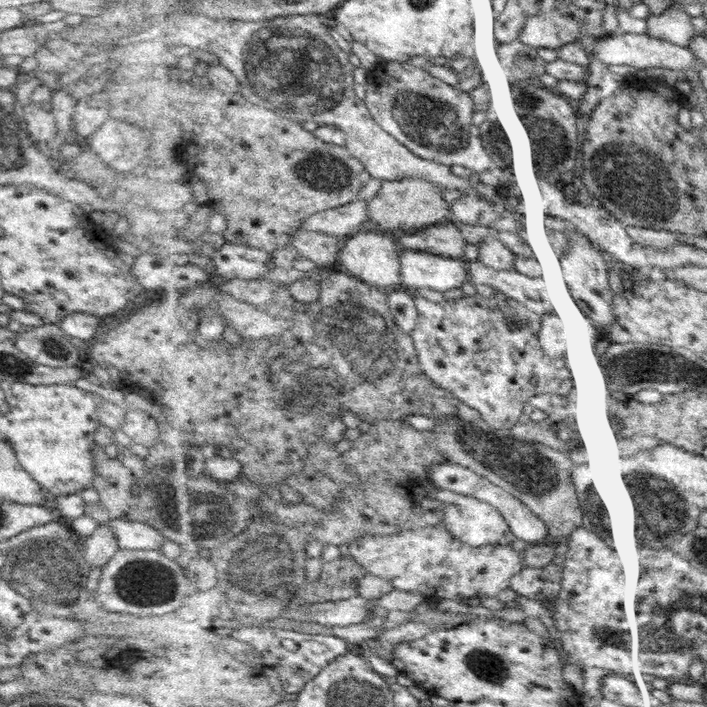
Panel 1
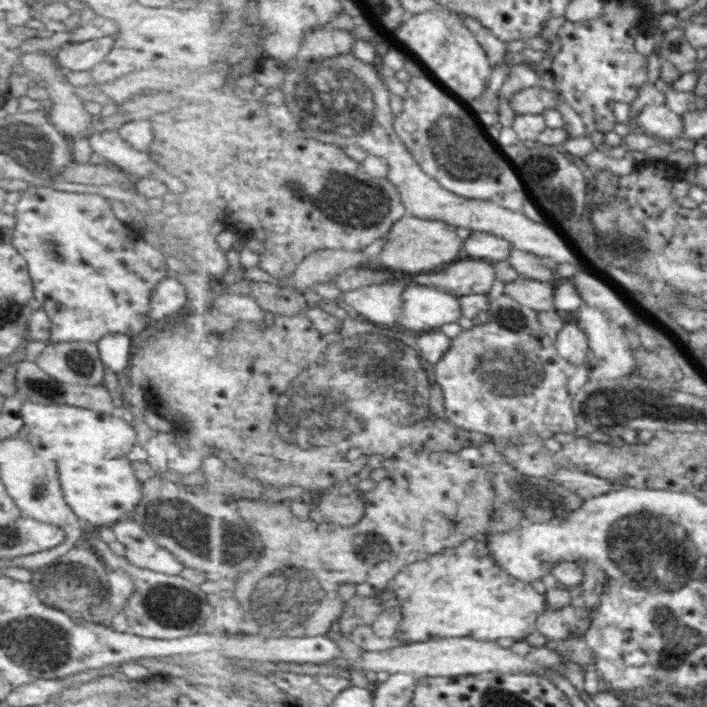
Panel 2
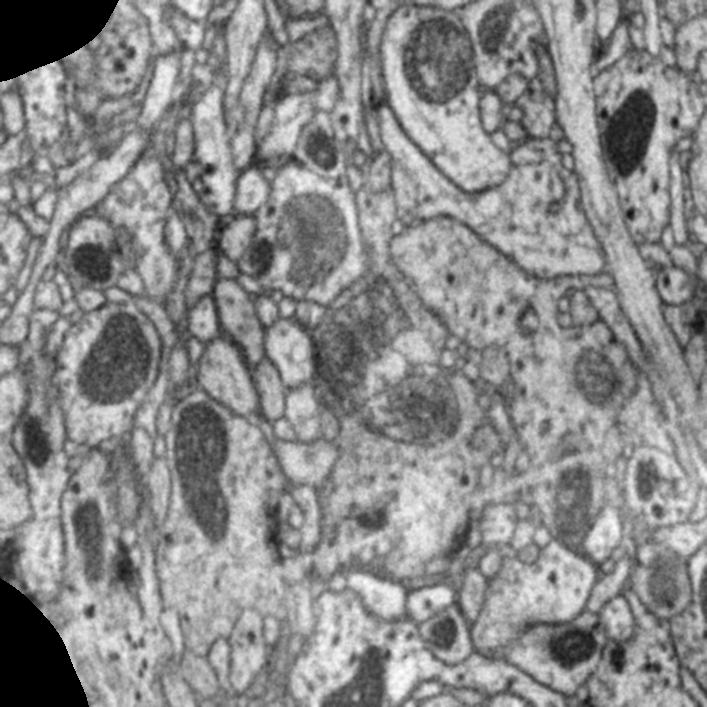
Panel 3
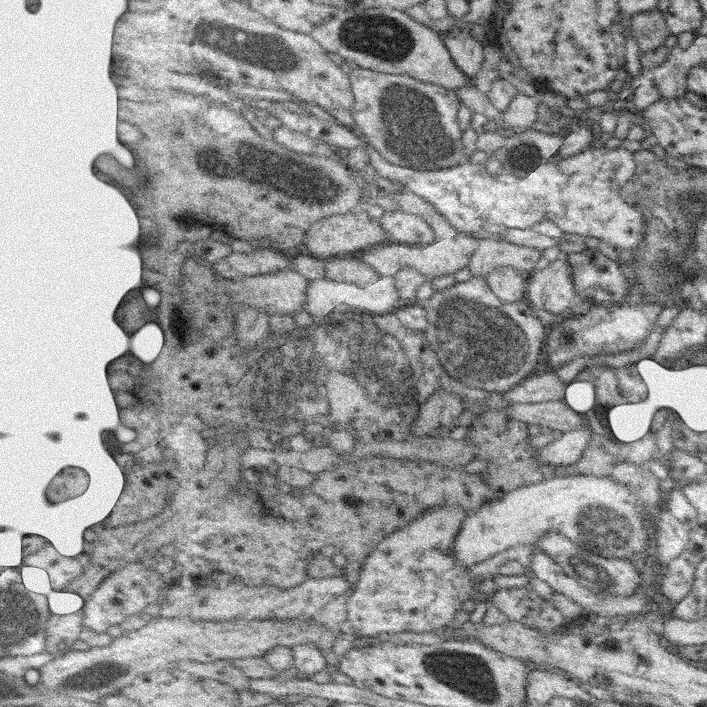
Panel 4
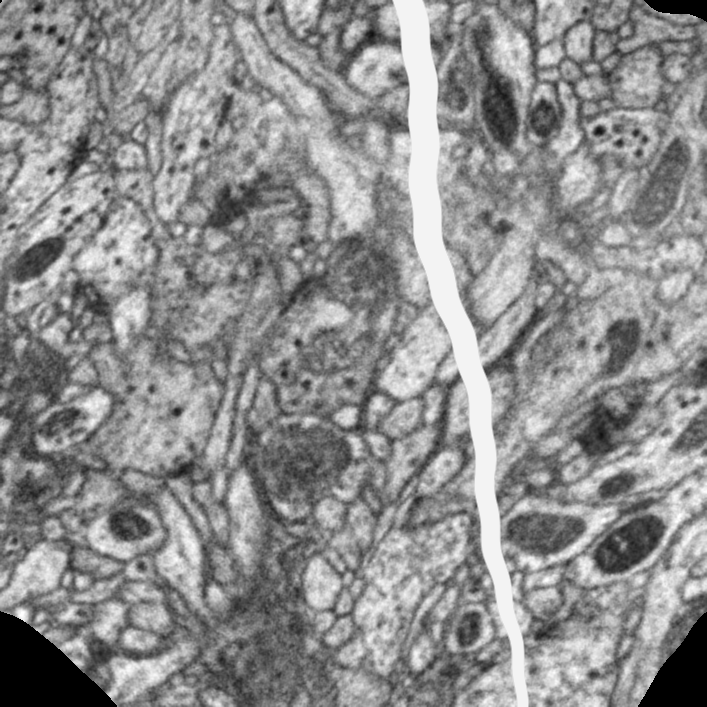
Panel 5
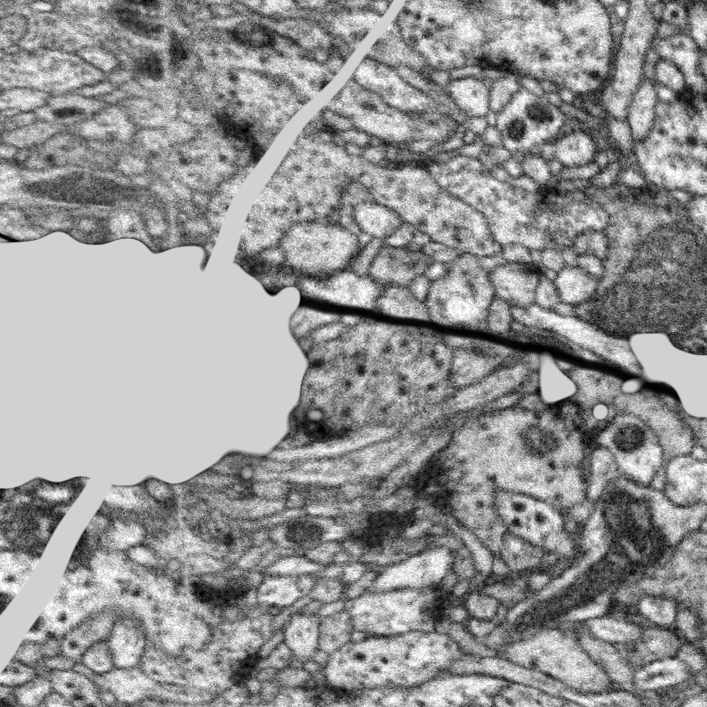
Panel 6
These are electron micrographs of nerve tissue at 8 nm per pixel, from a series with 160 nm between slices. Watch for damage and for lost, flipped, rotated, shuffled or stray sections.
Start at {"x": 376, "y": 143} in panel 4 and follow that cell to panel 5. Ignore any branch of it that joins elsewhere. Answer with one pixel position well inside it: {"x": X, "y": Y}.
{"x": 540, "y": 534}

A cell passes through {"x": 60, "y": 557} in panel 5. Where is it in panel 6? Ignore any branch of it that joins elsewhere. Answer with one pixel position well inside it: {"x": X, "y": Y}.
{"x": 687, "y": 481}

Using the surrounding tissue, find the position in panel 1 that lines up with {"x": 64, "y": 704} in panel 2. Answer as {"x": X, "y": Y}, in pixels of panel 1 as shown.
{"x": 34, "y": 692}

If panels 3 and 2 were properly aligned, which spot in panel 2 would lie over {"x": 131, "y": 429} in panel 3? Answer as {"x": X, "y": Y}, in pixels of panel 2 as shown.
{"x": 391, "y": 132}

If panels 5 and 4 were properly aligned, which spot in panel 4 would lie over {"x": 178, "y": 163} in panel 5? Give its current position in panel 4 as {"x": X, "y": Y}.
{"x": 284, "y": 598}

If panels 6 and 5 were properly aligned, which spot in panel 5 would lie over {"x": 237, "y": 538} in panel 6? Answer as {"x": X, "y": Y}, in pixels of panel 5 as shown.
{"x": 261, "y": 170}

